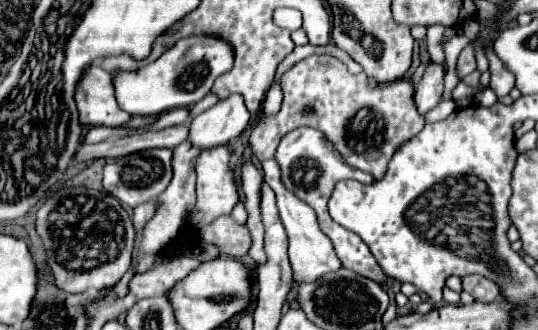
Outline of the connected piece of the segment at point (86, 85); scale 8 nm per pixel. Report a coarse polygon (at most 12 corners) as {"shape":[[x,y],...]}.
{"shape":[[91,65],[77,85],[79,121],[119,127],[131,115],[113,95],[113,77]]}

